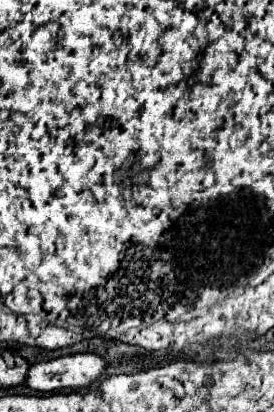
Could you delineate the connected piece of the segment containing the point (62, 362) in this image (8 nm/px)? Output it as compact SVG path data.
M95 353L65 355L31 365L25 385L41 393L77 389L93 383L103 369L105 369L105 361Z

